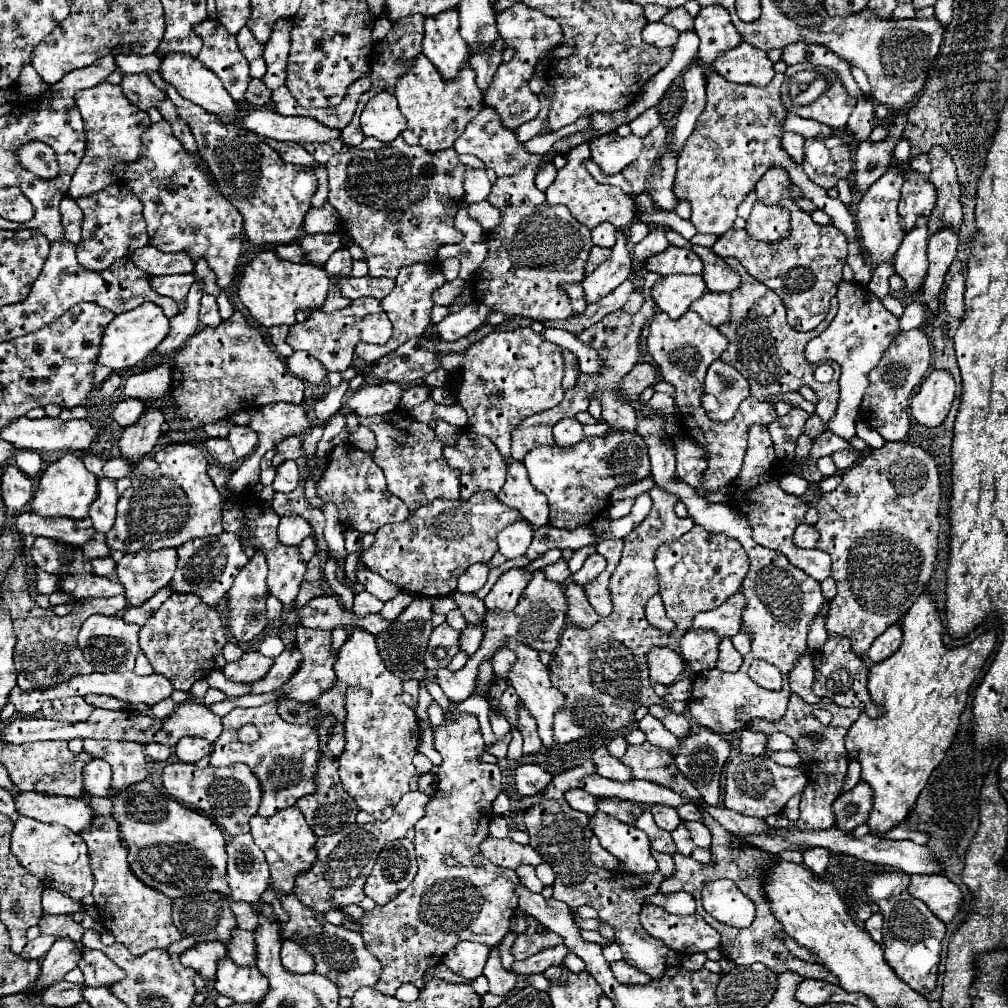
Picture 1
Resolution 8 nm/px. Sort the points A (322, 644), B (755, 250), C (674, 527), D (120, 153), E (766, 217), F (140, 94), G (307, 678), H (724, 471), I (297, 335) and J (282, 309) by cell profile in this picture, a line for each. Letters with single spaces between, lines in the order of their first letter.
A G
B
C
D
E
F
H
I
J

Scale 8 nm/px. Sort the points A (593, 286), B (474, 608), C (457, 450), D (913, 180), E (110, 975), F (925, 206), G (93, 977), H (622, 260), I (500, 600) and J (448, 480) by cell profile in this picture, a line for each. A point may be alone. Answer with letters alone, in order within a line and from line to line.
A H
B
C
D F
E G
I
J

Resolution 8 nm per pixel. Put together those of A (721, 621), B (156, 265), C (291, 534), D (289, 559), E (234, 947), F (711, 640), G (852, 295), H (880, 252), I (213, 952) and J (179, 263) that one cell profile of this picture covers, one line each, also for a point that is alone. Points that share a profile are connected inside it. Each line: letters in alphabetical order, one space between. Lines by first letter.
A
B J
C
D
E
F
G
H
I

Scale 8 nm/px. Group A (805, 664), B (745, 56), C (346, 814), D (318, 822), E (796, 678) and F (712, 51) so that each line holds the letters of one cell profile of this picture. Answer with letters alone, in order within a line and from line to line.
A E
B
C D
F

